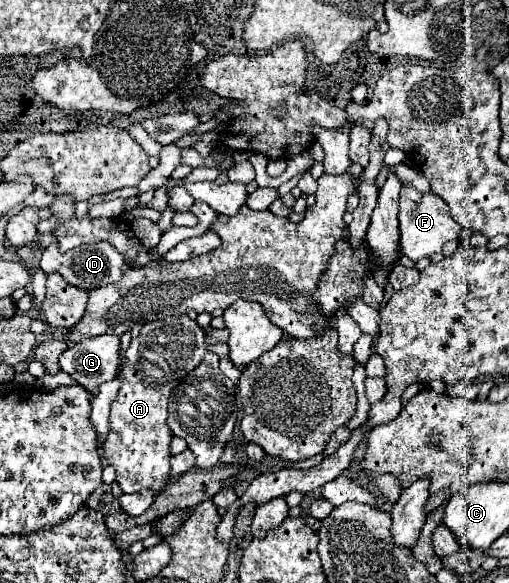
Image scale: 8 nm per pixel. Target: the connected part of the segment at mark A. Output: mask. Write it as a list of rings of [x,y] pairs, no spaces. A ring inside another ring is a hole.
[[[169,316],[147,322],[139,336],[131,340],[125,352],[123,382],[115,402],[111,404],[109,436],[105,440],[105,458],[115,468],[117,482],[123,492],[139,492],[151,488],[159,492],[167,484],[169,474],[169,442],[167,402],[171,390],[185,378],[205,354],[205,334],[189,316]]]

